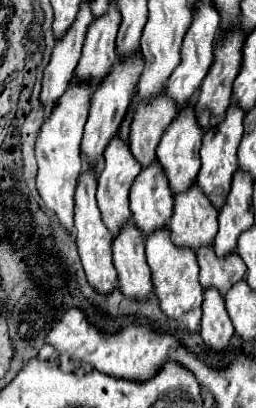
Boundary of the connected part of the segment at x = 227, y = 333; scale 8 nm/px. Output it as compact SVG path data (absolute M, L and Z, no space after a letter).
M207 288L203 292L203 318L199 326L199 334L203 336L205 344L219 350L225 348L233 336L233 324L225 310L225 300L217 292L217 288Z

